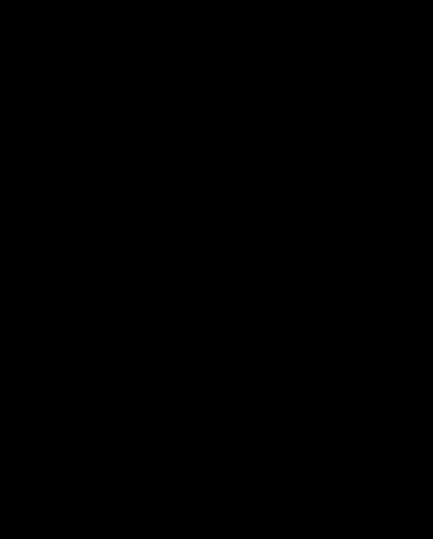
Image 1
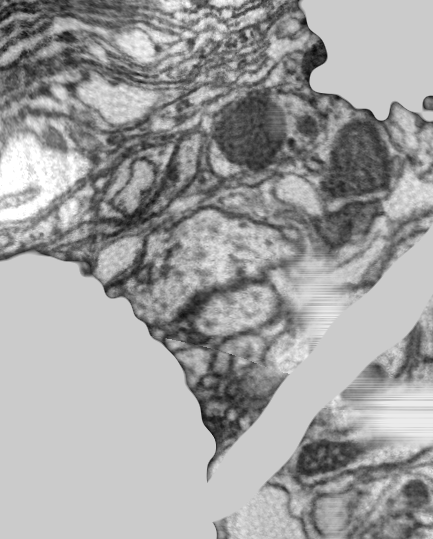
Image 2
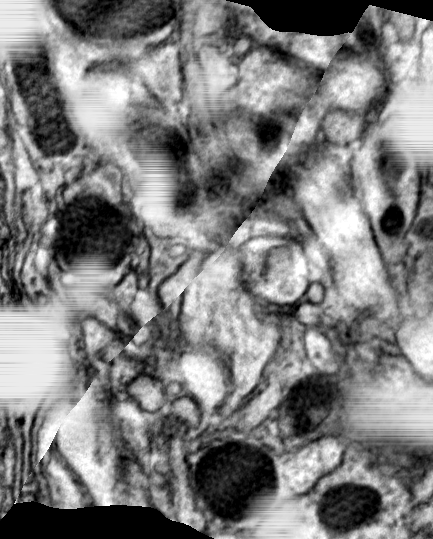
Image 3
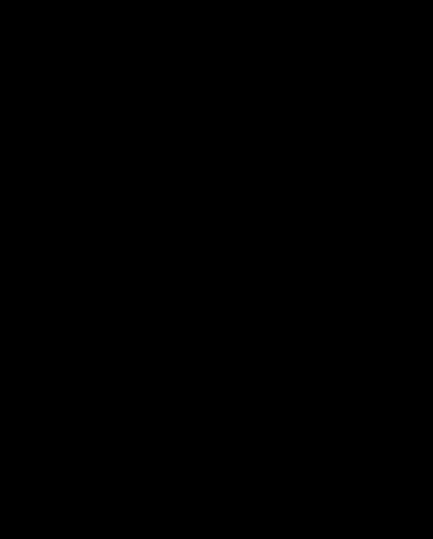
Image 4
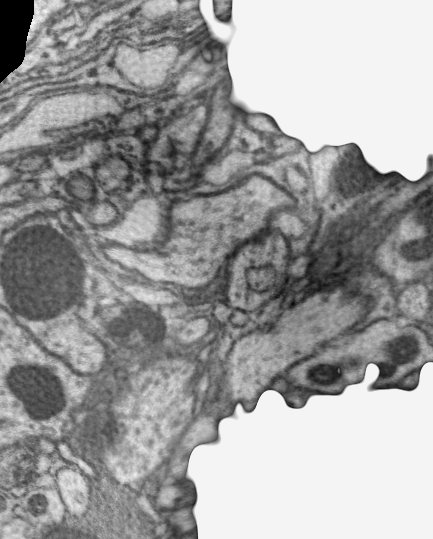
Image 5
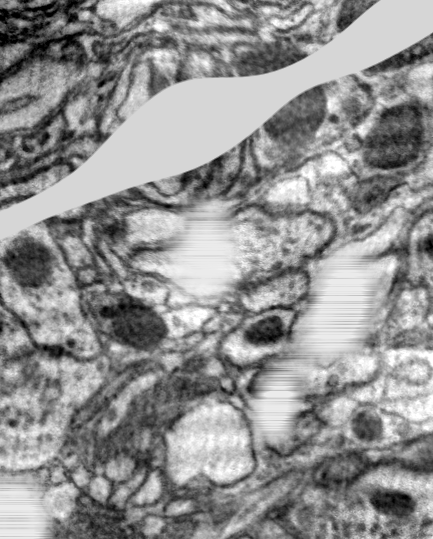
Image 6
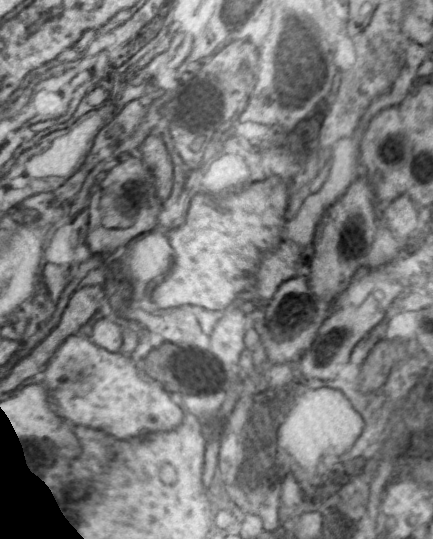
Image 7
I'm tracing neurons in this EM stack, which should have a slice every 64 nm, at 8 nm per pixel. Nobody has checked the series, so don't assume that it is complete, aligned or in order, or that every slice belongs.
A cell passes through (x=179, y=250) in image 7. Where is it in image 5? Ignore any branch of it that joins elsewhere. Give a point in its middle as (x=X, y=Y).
(x=207, y=231)

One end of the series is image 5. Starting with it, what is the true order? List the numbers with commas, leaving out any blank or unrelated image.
5, 3, 2, 6, 7

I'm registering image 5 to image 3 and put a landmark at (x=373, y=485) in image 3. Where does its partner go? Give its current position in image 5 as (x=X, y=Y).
(x=67, y=407)

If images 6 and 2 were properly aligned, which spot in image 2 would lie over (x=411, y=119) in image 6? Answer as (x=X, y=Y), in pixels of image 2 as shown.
(x=373, y=131)

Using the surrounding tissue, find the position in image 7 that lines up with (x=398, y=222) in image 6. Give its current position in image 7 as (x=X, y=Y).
(x=343, y=157)

